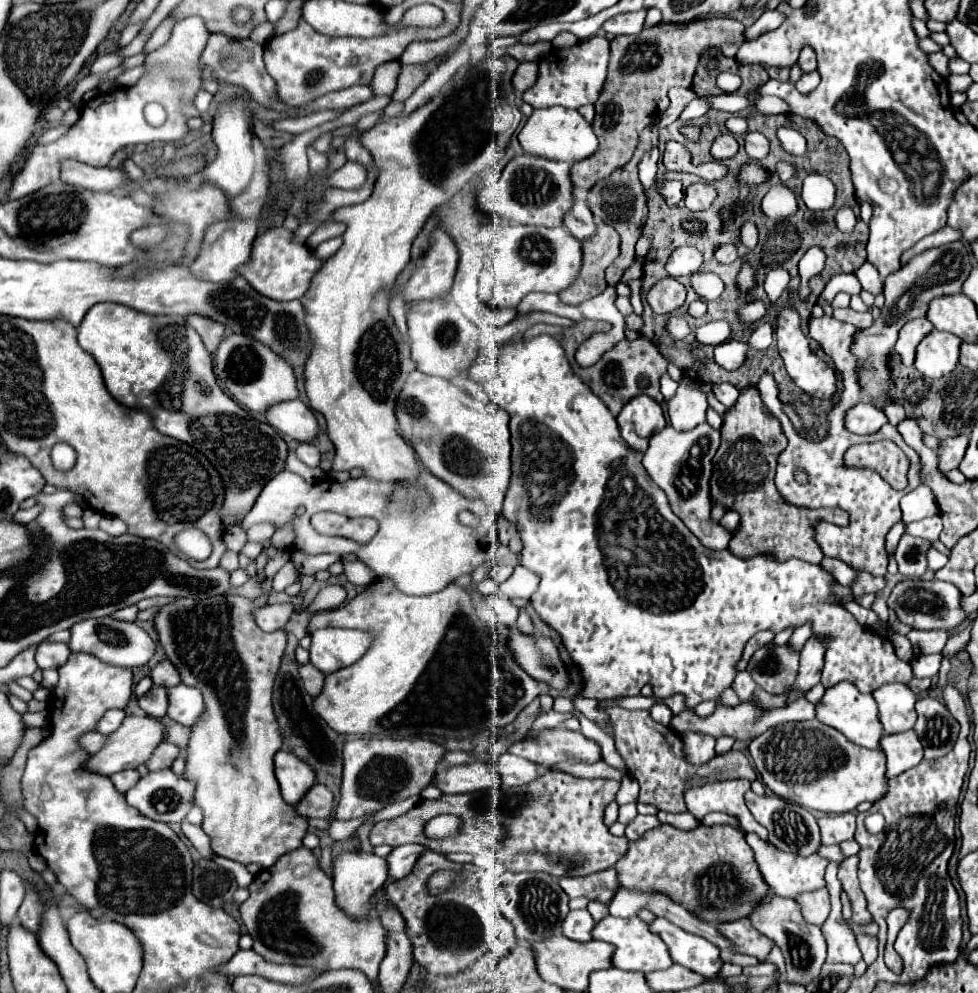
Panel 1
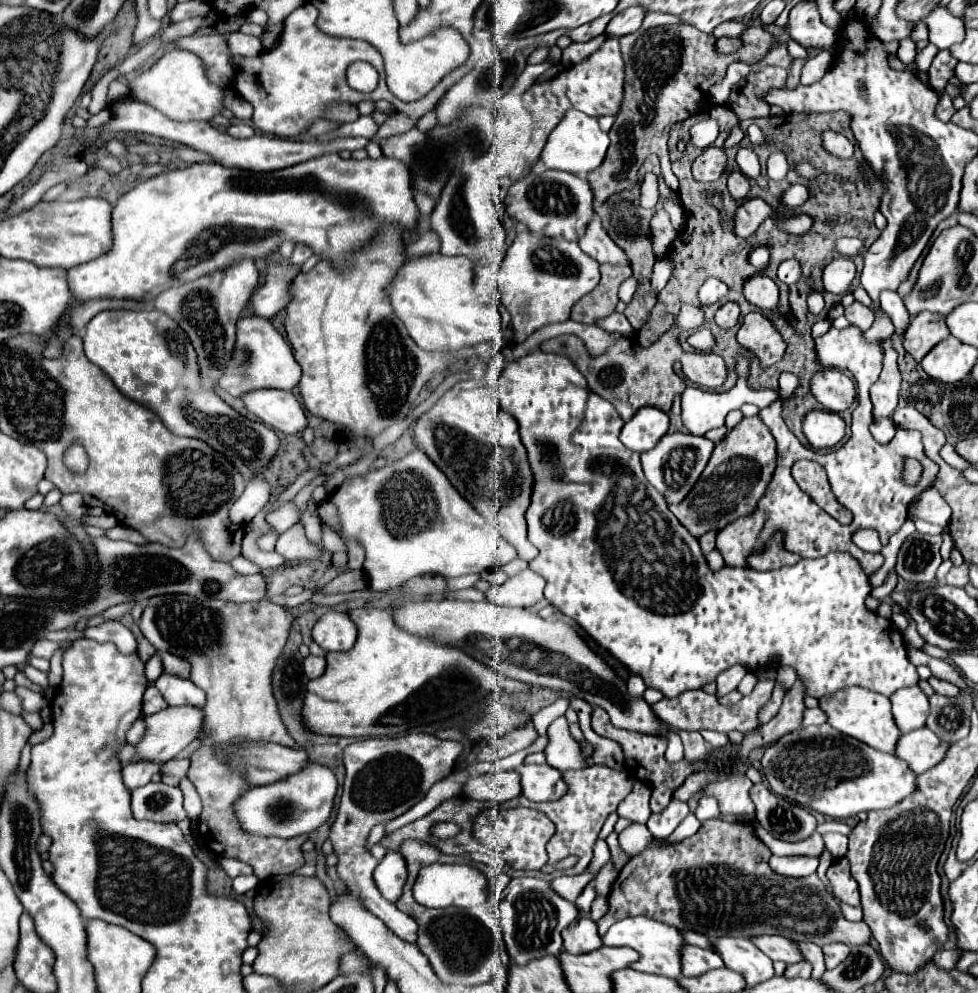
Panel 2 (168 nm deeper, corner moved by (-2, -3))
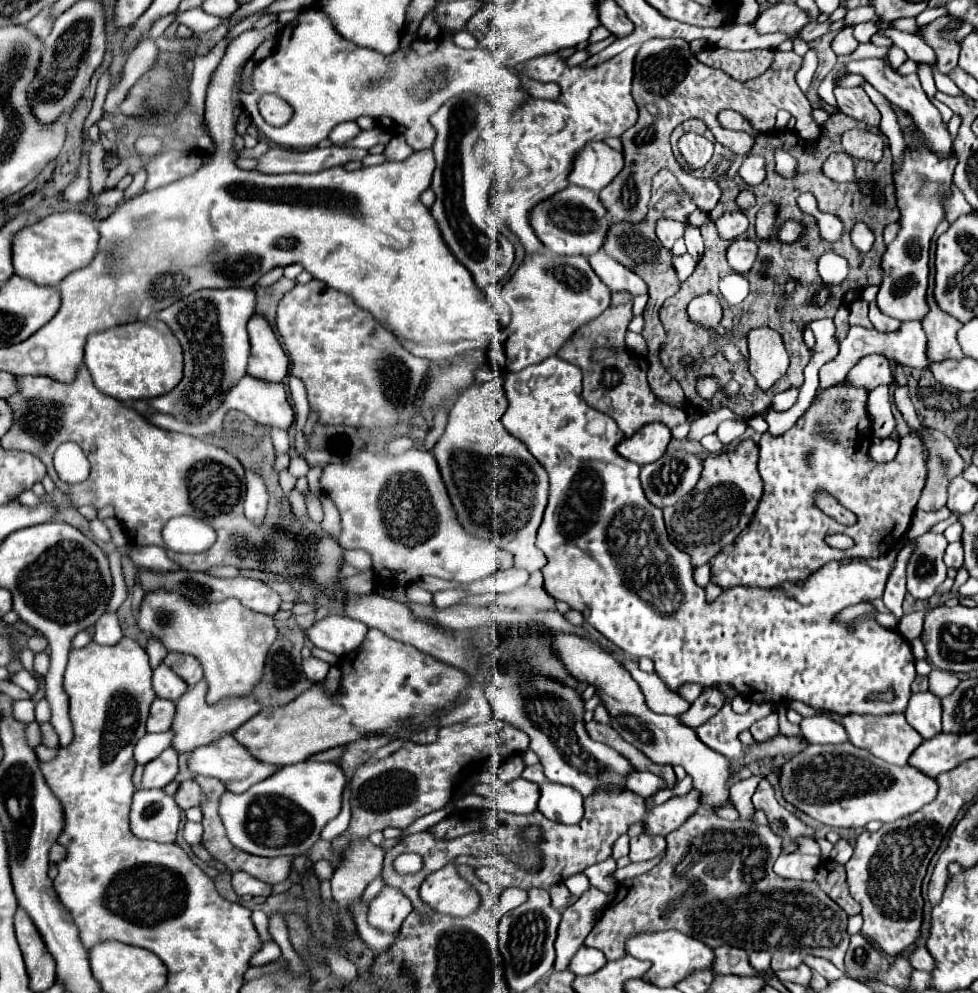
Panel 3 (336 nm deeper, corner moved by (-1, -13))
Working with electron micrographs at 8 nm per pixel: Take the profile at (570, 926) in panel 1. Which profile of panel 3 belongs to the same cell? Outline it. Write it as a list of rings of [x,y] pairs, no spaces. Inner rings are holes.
[[[581,946],[579,952],[573,956],[571,964],[569,964],[569,970],[577,976],[589,976],[597,970],[601,970],[605,966],[605,956],[595,950],[595,948],[587,948],[587,946]]]

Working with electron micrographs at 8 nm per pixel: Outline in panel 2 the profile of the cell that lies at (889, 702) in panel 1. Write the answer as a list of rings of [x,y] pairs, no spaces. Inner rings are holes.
[[[920,686],[896,690],[890,696],[890,702],[892,702],[894,722],[900,732],[910,732],[924,726],[926,716],[930,712],[930,704]]]

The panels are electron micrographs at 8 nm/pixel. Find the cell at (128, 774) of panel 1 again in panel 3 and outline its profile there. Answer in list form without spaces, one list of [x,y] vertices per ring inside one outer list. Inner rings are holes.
[[[167,748],[161,756],[145,766],[143,772],[143,788],[163,788],[173,782],[177,774],[177,750]]]

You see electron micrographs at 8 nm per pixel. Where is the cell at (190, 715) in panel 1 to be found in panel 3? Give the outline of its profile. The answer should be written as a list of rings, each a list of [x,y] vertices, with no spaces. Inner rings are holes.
[[[161,662],[153,670],[153,688],[159,698],[177,702],[181,698],[181,694],[187,690],[187,684],[185,684],[185,680],[177,678],[177,674],[165,662]]]

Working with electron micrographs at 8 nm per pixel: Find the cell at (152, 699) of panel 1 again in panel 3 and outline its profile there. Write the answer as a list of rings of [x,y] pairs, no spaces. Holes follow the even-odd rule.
[[[157,698],[151,704],[151,714],[147,720],[147,732],[165,732],[171,728],[175,716],[175,702]]]

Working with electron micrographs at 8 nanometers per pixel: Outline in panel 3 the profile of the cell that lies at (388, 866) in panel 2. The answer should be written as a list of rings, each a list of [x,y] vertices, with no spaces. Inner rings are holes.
[[[385,886],[379,896],[371,902],[367,912],[369,926],[381,932],[397,932],[405,916],[413,910],[409,898],[405,898],[399,890]]]

